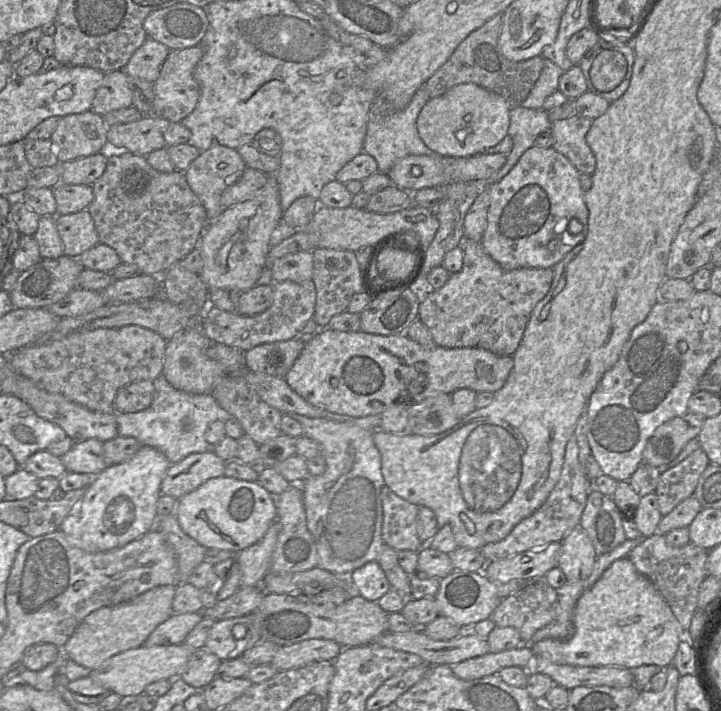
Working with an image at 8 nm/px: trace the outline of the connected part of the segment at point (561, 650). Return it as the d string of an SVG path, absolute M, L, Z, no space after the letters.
M628 557L614 561L599 580L578 599L573 612L575 634L570 640L542 639L532 645L535 656L542 656L554 664L584 667L625 667L642 665L668 667L672 665L679 645L682 627L671 608L654 586L641 574Z

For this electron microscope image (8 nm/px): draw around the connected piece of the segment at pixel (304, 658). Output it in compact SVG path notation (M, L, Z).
M309 639L279 648L271 665L284 671L319 661L334 661L343 647L327 639Z

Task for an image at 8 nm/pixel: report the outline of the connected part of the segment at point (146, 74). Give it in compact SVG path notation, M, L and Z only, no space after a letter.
M148 38L129 59L126 75L154 83L170 51L166 45Z

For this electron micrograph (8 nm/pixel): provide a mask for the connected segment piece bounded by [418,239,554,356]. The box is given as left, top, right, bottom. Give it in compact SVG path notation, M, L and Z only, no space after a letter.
M463 241L463 267L451 274L446 284L421 296L418 318L430 332L436 346L443 348L479 347L497 355L512 356L523 337L530 315L536 304L548 293L553 278L553 268L502 268L483 248L481 242Z

